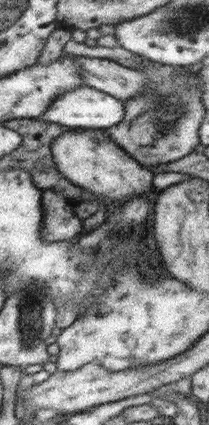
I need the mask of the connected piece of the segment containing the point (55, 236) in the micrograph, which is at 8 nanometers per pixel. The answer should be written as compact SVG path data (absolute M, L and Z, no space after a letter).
M53 187L44 190L42 237L46 241L64 241L79 237L84 228L77 208L76 202L71 202L60 192L54 192Z

